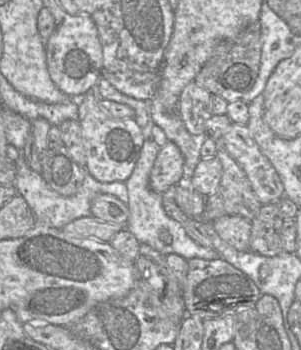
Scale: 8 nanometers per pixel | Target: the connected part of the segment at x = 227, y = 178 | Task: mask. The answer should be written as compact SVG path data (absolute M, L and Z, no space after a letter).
M222 140L216 142L216 157L222 165L222 177L217 191L206 197L203 220L211 223L226 215L240 215L252 220L263 204L243 169L223 147Z

